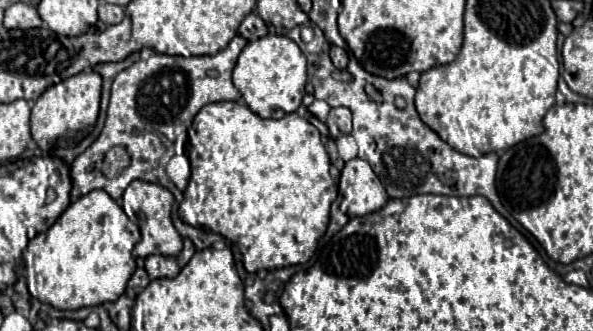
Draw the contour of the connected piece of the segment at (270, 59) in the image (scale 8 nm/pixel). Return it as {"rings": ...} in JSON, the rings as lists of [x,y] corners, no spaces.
{"rings":[[[267,34],[243,48],[233,70],[233,84],[257,116],[283,118],[301,106],[307,84],[307,58],[291,38]]]}

